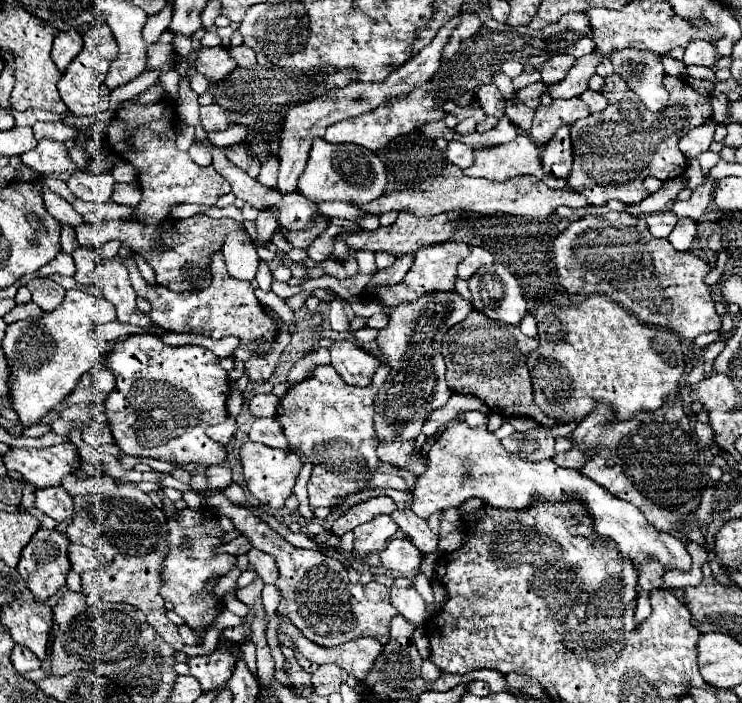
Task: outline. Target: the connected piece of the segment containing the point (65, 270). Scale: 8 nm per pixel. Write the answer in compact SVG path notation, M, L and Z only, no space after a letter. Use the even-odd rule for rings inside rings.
M59 254L55 260L45 264L41 270L35 272L37 276L51 276L51 274L61 274L61 276L73 276L75 274L75 262L69 254Z

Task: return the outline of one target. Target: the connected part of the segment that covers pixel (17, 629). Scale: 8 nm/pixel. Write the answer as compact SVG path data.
M19 600L11 606L3 606L1 624L9 628L13 640L29 648L41 662L47 656L47 638L53 626L53 614L49 606L41 606L35 600Z

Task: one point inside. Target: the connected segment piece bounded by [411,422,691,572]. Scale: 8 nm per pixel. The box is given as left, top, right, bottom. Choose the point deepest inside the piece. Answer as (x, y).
(463, 462)

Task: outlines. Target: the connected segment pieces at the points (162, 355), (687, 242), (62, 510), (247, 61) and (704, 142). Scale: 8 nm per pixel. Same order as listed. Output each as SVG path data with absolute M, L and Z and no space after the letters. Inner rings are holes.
M133 334L127 340L115 344L107 356L107 366L115 374L117 386L109 394L107 422L111 426L117 446L129 456L147 456L173 464L183 462L203 462L203 464L229 464L227 448L211 440L205 430L227 422L227 396L229 396L229 378L227 370L217 364L217 356L199 346L167 346L153 334Z
M681 218L673 228L673 232L669 234L669 242L677 250L691 250L695 234L697 234L697 222L691 218Z
M49 486L35 492L35 508L61 522L73 516L73 498L63 486Z
M245 46L229 48L229 56L235 58L241 68L255 68L257 66L257 58L255 58L255 52L251 48L245 48Z
M707 122L703 126L697 126L693 130L689 130L681 140L679 140L679 150L685 154L687 160L695 160L701 152L705 152L709 148L709 144L713 142L713 134L715 134L717 124L715 122Z

